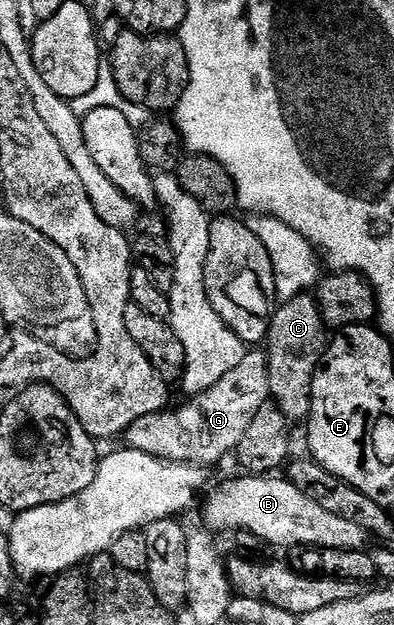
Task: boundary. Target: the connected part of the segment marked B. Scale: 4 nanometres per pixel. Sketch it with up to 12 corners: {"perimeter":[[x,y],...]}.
{"perimeter":[[279,475],[206,494],[202,524],[268,545],[363,549],[368,533]]}

